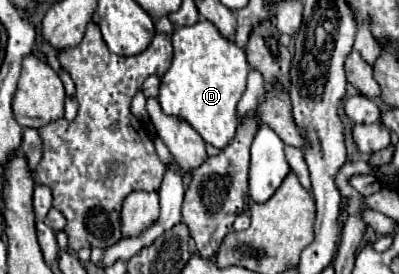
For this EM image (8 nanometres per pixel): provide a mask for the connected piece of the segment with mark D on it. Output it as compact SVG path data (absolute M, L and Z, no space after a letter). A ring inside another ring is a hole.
M200 20L192 26L178 28L172 34L174 58L168 72L162 76L158 100L166 114L186 120L204 142L224 148L234 138L238 126L238 100L246 88L248 62L244 50L236 46L234 40L228 40L220 30L208 22Z

